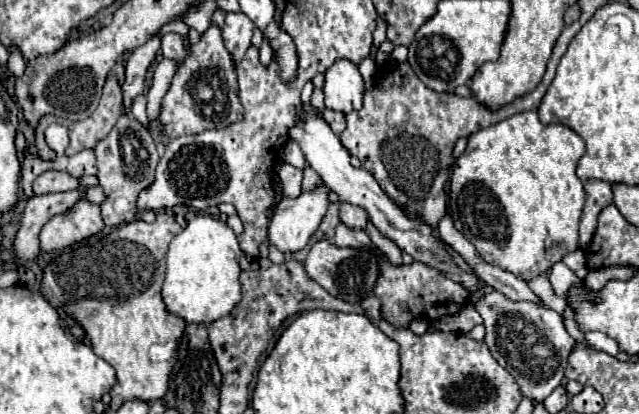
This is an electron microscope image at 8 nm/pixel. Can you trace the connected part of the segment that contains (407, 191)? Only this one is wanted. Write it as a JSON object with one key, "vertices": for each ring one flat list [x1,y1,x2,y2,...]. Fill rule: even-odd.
{"vertices":[[578,21,564,27,554,47,554,53,548,61,542,83,532,93,516,99,514,103,502,107,500,111,490,111,472,97,436,93,426,85,422,85,422,81,416,77,414,69,408,63,404,65,388,63,376,71,376,79,374,79,376,83,370,91,366,91,362,109,346,113,348,125,342,131,340,141,350,151,350,155,356,155,360,159,362,169,374,175,382,191,396,205,406,207,410,215,416,215,416,219,422,219,422,223,436,229,438,221,446,215,446,181,450,175,450,165,454,163,452,149,456,141,484,127,490,127,498,121,504,121,516,113,536,109,550,81,554,79,558,61,562,53,566,53,566,45,570,43,570,37,574,37,574,33,578,33,580,27,582,25],[392,103,402,103,406,111,410,111,410,119,406,127,390,127,386,123,386,115]]}

